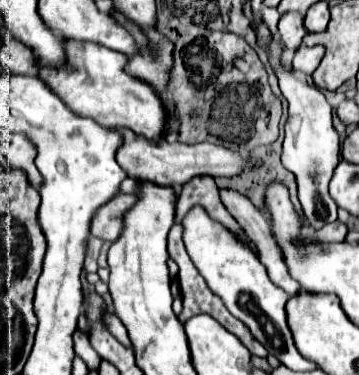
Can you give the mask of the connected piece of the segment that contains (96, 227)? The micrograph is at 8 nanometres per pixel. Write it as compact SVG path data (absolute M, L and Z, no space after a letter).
M116 193L112 201L104 203L92 217L90 235L102 239L102 241L116 241L116 237L122 233L122 215L128 207L136 203L134 195Z

